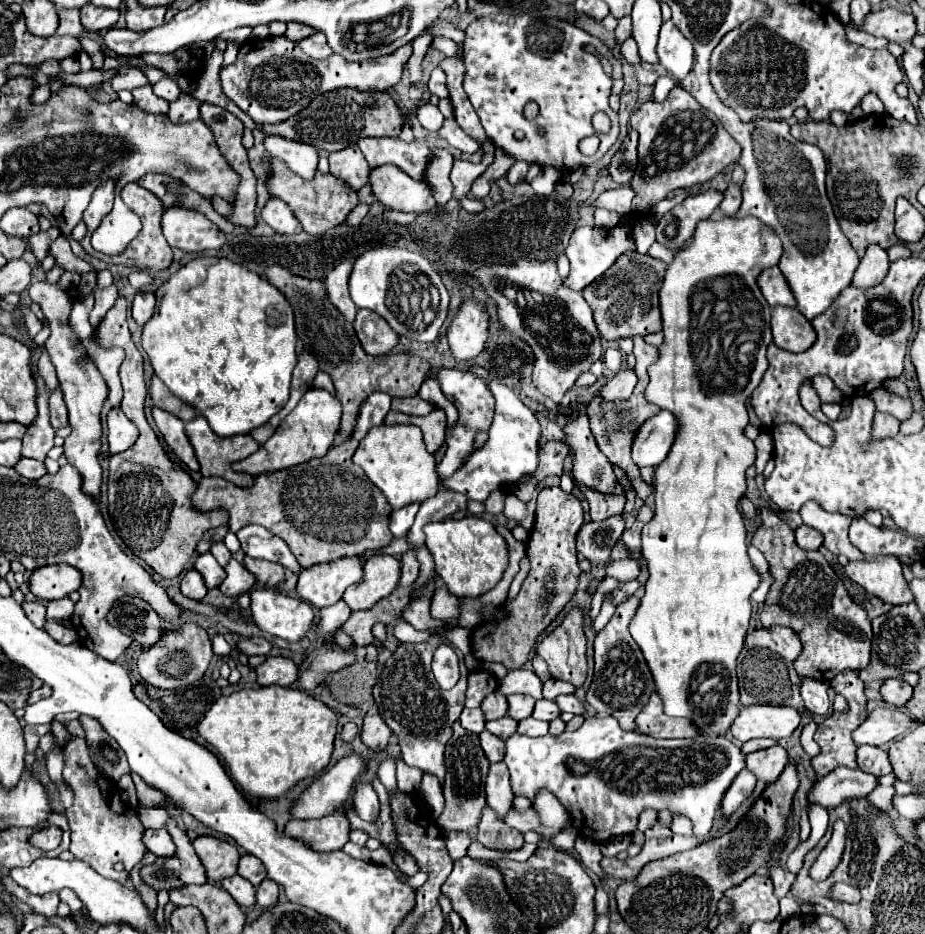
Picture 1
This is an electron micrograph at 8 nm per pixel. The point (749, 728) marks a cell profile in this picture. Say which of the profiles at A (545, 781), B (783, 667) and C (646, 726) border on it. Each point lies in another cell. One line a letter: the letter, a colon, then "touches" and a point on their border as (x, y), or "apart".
A: touches (733, 739)
B: touches (772, 705)
C: apart

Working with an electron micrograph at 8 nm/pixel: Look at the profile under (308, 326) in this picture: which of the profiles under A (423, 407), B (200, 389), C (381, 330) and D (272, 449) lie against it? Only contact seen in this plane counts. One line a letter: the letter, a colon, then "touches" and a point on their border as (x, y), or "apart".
A: touches (404, 396)
B: touches (288, 301)
C: touches (362, 346)
D: touches (341, 412)

